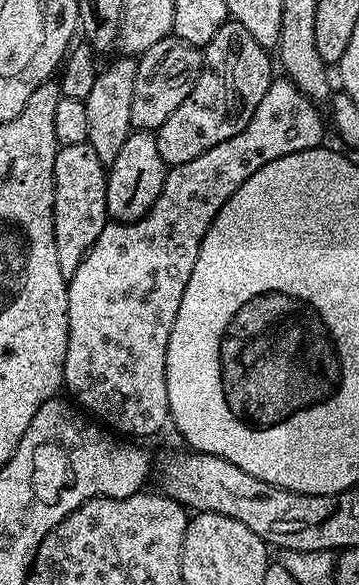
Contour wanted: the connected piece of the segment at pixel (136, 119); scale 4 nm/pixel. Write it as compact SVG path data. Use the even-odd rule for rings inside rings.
M173 35L165 36L156 46L142 53L138 60L138 77L132 102L131 125L138 130L157 130L161 124L168 122L168 114L192 94L192 86L196 86L198 75L202 72L201 47L185 44Z

